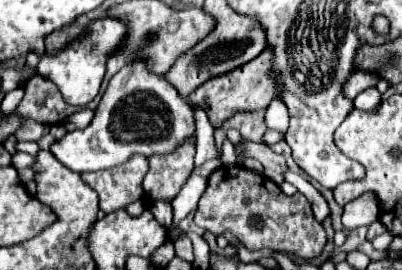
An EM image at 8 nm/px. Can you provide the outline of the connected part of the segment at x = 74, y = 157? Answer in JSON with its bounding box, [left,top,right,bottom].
[51,60,195,172]

